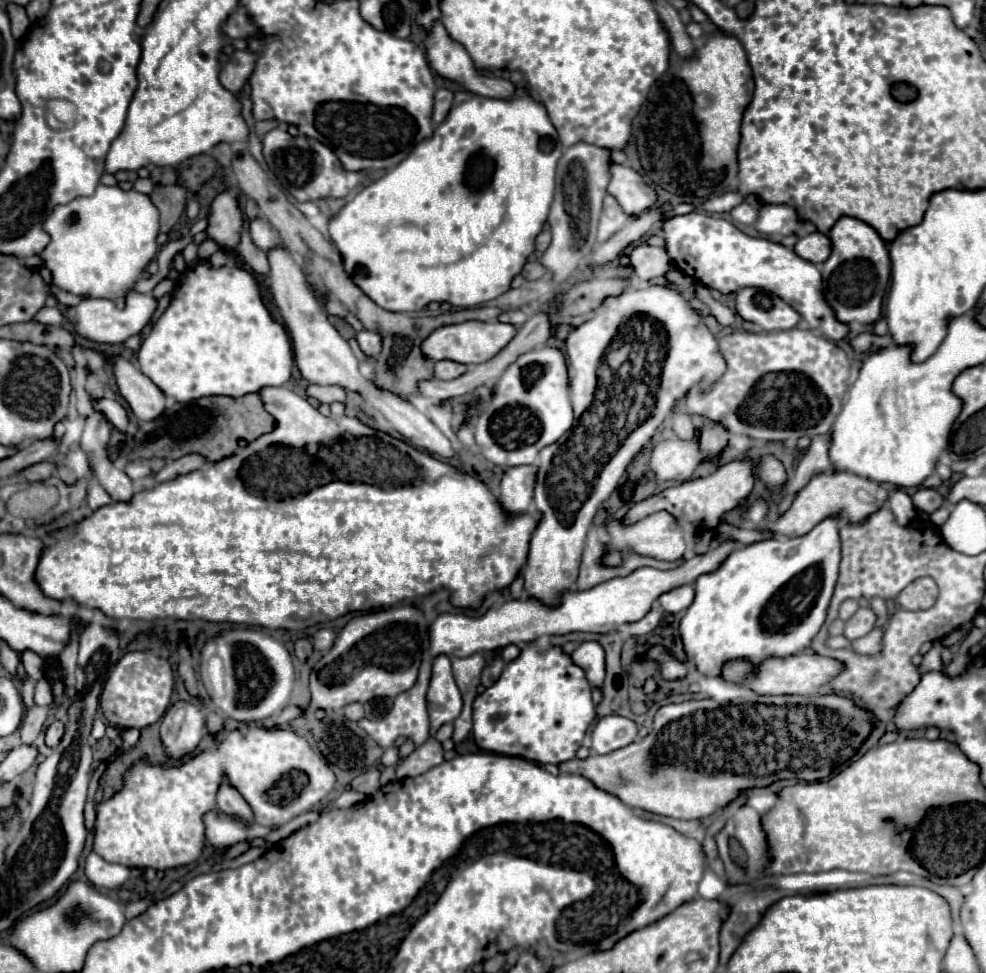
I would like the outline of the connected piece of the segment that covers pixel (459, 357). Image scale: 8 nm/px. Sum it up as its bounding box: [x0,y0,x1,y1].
[421,321,517,363]

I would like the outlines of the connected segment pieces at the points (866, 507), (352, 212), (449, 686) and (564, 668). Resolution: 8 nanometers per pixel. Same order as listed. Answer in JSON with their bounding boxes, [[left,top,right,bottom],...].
[[745,471,889,537],[329,89,563,313],[427,655,463,735],[473,643,597,765]]

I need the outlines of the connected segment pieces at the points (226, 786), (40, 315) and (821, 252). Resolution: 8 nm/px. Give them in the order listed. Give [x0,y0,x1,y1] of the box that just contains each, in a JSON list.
[[217,779,253,821],[35,307,63,325],[795,231,831,263]]

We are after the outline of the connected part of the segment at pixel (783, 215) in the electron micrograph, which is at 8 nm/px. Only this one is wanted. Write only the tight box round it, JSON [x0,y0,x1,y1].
[753,203,803,235]

